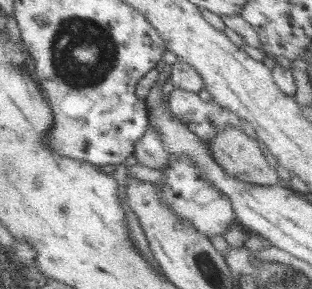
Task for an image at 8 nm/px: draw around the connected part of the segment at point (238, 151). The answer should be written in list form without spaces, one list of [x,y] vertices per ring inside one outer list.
[[[227,126],[210,142],[213,159],[234,178],[258,186],[278,185],[281,182],[274,167],[268,165],[257,140],[248,137],[242,127]]]

